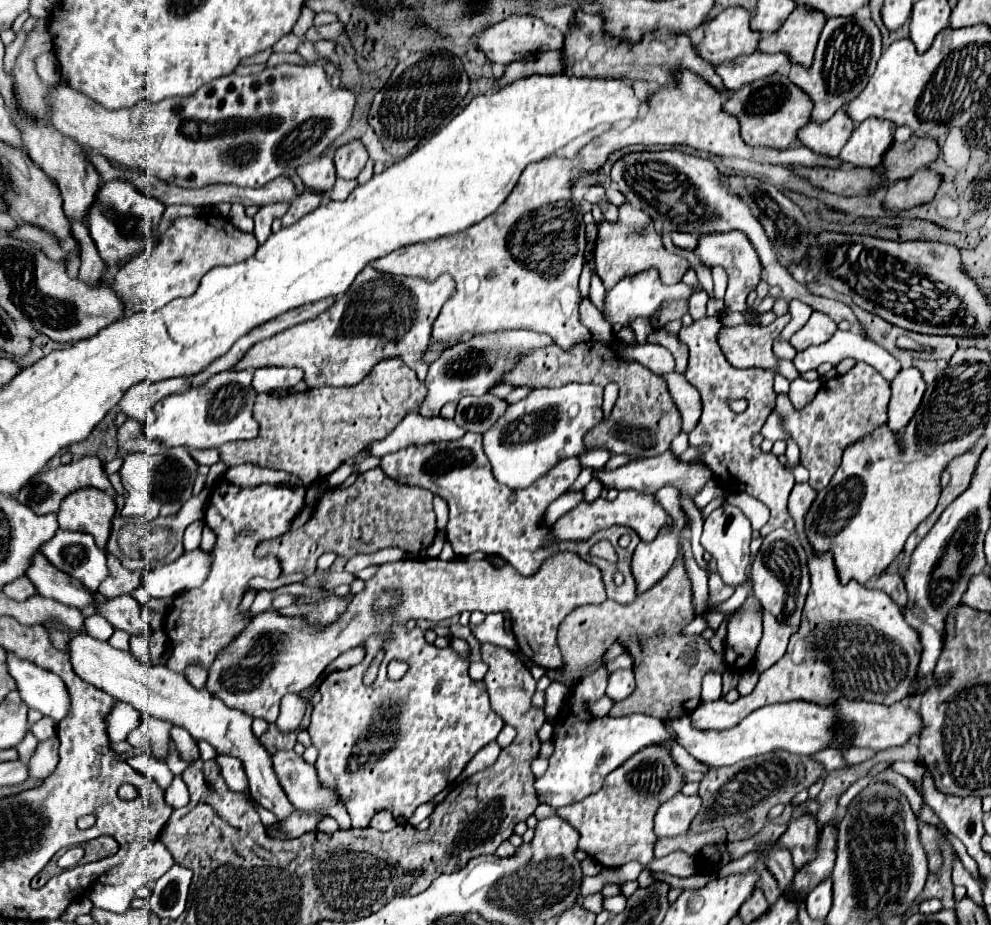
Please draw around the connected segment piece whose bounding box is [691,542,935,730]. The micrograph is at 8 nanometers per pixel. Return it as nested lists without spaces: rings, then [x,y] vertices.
[[[804,544],[804,549],[809,554],[809,574],[811,574],[811,590],[807,596],[803,620],[799,626],[799,632],[791,636],[789,648],[785,656],[773,664],[769,670],[765,670],[759,678],[757,688],[753,694],[739,698],[737,702],[729,704],[723,698],[701,704],[691,714],[691,724],[697,730],[727,730],[737,726],[745,716],[749,716],[753,710],[765,706],[765,704],[777,704],[777,702],[791,702],[791,700],[805,700],[819,706],[833,706],[839,698],[855,700],[863,698],[869,702],[883,702],[883,704],[895,704],[909,696],[923,694],[929,686],[933,686],[933,674],[925,680],[917,676],[917,666],[921,660],[921,640],[915,628],[911,628],[903,616],[903,610],[881,590],[869,590],[857,582],[849,582],[843,586],[837,580],[837,570],[833,568],[833,558],[829,554],[815,556],[809,552],[809,546]]]

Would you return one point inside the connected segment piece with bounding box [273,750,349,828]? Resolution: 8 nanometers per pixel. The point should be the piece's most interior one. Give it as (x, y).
(299, 781)

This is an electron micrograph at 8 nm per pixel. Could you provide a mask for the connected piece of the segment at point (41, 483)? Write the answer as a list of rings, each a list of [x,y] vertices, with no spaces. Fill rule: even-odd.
[[[85,456],[83,460],[79,462],[71,462],[71,464],[65,464],[65,466],[59,466],[59,468],[53,468],[53,470],[47,470],[43,474],[35,474],[21,490],[19,494],[15,496],[21,504],[29,506],[37,516],[43,516],[43,514],[49,514],[49,512],[59,512],[59,504],[65,496],[69,496],[71,492],[75,490],[81,490],[81,488],[99,488],[99,490],[105,490],[105,492],[111,492],[113,486],[99,462],[99,458],[95,456]]]

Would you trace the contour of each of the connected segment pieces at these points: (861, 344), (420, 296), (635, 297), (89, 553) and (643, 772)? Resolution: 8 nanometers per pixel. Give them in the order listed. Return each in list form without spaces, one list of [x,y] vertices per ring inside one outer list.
[[[837,330],[835,336],[827,344],[807,348],[805,352],[799,352],[795,360],[797,360],[799,374],[805,374],[809,370],[817,370],[817,366],[823,362],[829,362],[835,368],[845,358],[861,360],[861,362],[873,366],[889,382],[901,370],[899,360],[893,358],[885,348],[881,348],[879,344],[869,340],[867,336],[855,334],[851,330],[849,332]]]
[[[365,268],[361,276],[351,284],[351,288],[335,302],[331,308],[327,308],[323,314],[309,322],[295,324],[267,340],[257,342],[237,364],[237,370],[251,370],[251,368],[263,368],[263,366],[297,366],[303,370],[303,382],[309,388],[317,386],[353,386],[359,384],[369,370],[387,358],[401,358],[405,364],[409,364],[417,375],[417,378],[423,382],[427,376],[427,364],[423,362],[425,348],[431,340],[431,328],[435,318],[441,312],[441,306],[449,300],[449,296],[455,292],[455,282],[447,276],[441,274],[437,280],[429,282],[423,278],[397,278],[391,276],[389,280],[385,278],[385,284],[371,284],[373,280],[383,278],[381,272],[375,268]]]
[[[645,270],[637,276],[629,276],[629,278],[623,278],[611,292],[607,292],[607,298],[605,298],[605,314],[603,318],[615,328],[623,328],[627,326],[633,318],[651,318],[657,314],[657,308],[661,306],[661,302],[665,300],[677,300],[677,298],[683,298],[687,300],[691,296],[691,288],[685,286],[685,284],[675,284],[675,286],[665,286],[661,280],[659,280],[659,274],[657,270]]]
[[[57,530],[57,536],[49,540],[41,552],[55,568],[81,580],[87,588],[93,588],[93,592],[109,574],[105,550],[97,548],[93,536],[83,532]]]
[[[645,748],[631,756],[621,768],[613,770],[599,792],[587,796],[585,800],[565,806],[565,808],[549,808],[541,804],[535,810],[537,820],[559,814],[571,822],[571,826],[581,834],[579,848],[593,856],[605,868],[617,868],[631,860],[647,866],[653,856],[653,844],[657,840],[653,832],[653,816],[657,808],[681,792],[683,774],[677,770],[667,748]]]

